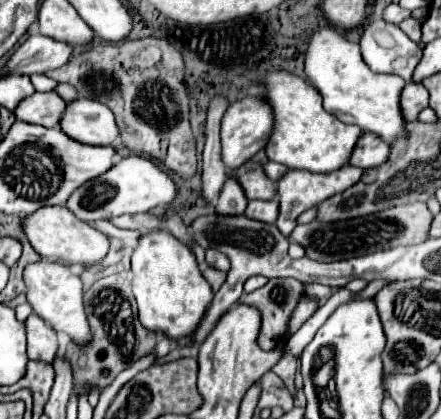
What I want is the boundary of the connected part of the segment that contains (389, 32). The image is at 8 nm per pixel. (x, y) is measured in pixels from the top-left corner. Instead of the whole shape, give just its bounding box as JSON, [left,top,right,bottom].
[361,20,423,82]

